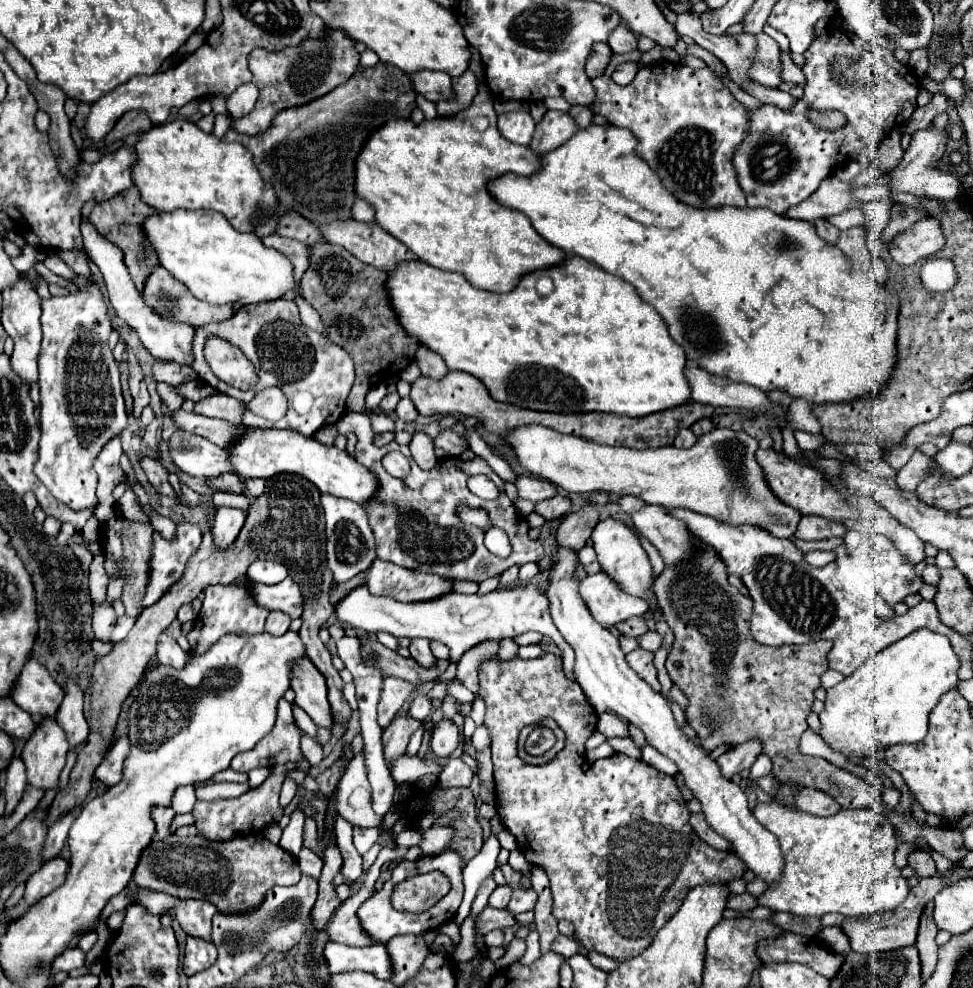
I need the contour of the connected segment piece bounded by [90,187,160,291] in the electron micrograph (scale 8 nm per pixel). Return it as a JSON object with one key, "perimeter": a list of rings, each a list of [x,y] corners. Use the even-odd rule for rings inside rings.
{"perimeter":[[[130,187],[128,191],[116,195],[112,201],[104,201],[104,203],[94,205],[92,215],[90,215],[90,223],[96,227],[96,231],[102,237],[106,237],[110,243],[114,243],[116,247],[122,249],[124,263],[126,263],[126,267],[130,271],[130,277],[132,277],[138,291],[144,289],[144,281],[152,273],[152,269],[160,265],[154,247],[148,243],[148,239],[144,235],[144,219],[150,217],[150,215],[156,215],[156,213],[158,213],[156,209],[142,203],[140,191],[136,187]]]}

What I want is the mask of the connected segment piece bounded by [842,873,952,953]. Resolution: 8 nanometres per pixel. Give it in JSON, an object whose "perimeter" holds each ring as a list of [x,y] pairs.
{"perimeter":[[[952,873],[942,875],[934,875],[934,877],[924,877],[920,879],[920,883],[916,887],[910,889],[908,899],[894,911],[894,915],[890,919],[880,919],[880,921],[872,921],[872,923],[858,923],[858,921],[844,921],[842,929],[844,933],[850,937],[850,945],[854,951],[858,953],[882,953],[882,951],[892,951],[892,949],[900,949],[900,947],[908,947],[916,943],[916,935],[918,935],[918,921],[922,915],[924,905],[934,899],[934,895],[944,887],[952,883]]]}

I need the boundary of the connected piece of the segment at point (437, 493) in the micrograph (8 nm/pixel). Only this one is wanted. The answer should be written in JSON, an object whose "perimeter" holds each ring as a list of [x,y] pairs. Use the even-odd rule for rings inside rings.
{"perimeter":[[[346,412],[343,416],[336,423],[338,432],[342,435],[353,433],[358,437],[356,459],[372,467],[372,471],[376,471],[380,479],[380,495],[376,495],[376,499],[372,499],[372,503],[366,505],[370,527],[376,535],[378,559],[390,561],[406,569],[416,569],[422,573],[436,573],[448,579],[468,579],[468,581],[484,581],[488,577],[498,577],[502,571],[506,571],[512,565],[524,565],[528,561],[538,563],[542,559],[544,555],[542,541],[538,539],[532,541],[528,537],[528,529],[530,529],[528,523],[524,521],[522,515],[518,517],[514,503],[508,499],[504,491],[500,491],[498,499],[484,501],[474,493],[470,493],[470,489],[466,487],[468,477],[482,473],[488,475],[500,489],[504,489],[504,481],[490,469],[490,465],[482,457],[474,457],[472,461],[446,457],[438,467],[432,467],[430,471],[412,467],[406,479],[396,479],[382,467],[382,457],[388,453],[388,449],[386,447],[378,449],[372,443],[374,431],[369,417],[356,412]],[[462,503],[488,511],[492,526],[500,528],[502,525],[512,545],[512,553],[506,559],[492,555],[484,547],[482,529],[460,521],[456,513],[458,513],[458,505]]]}

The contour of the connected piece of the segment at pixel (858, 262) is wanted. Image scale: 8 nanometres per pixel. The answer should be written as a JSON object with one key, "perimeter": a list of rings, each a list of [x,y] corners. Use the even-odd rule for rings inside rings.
{"perimeter":[[[850,227],[848,231],[842,231],[836,247],[842,249],[850,259],[854,269],[862,269],[862,263],[868,259],[866,249],[866,229],[864,227]]]}

